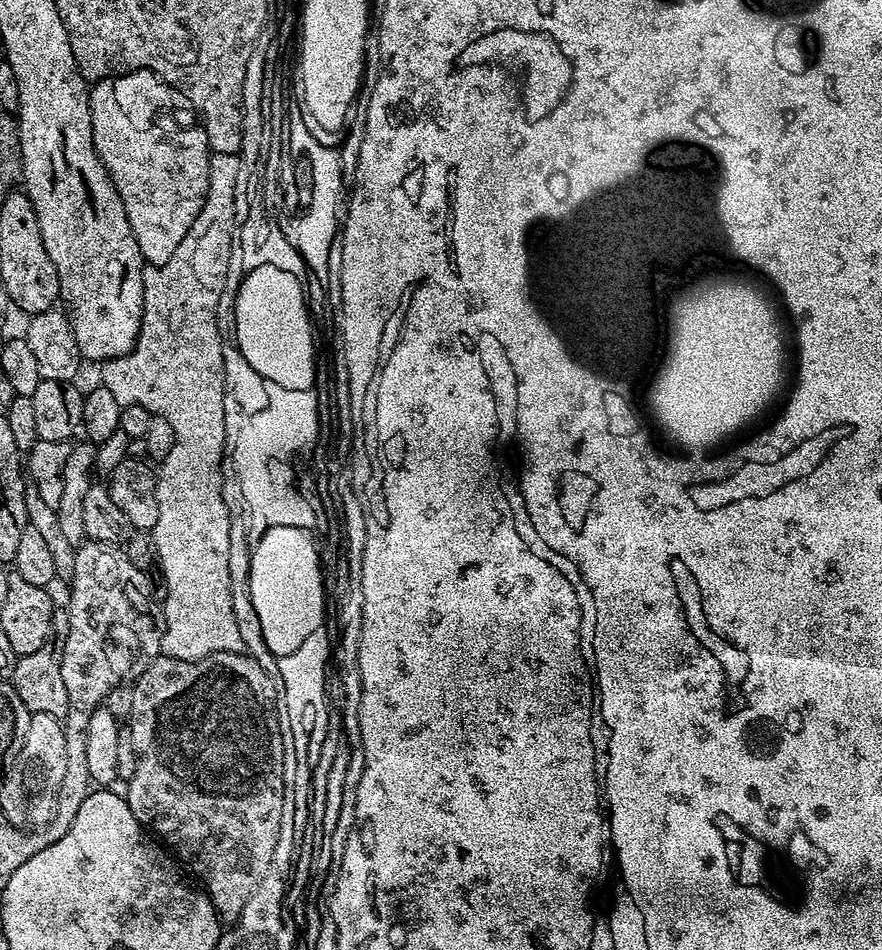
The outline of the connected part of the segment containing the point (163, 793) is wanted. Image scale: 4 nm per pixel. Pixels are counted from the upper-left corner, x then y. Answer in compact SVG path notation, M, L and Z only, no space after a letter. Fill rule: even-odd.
M216 652L200 660L190 661L175 660L161 654L150 662L150 666L142 669L132 684L133 712L127 718L126 725L134 738L137 765L133 776L126 781L128 805L134 818L138 818L138 822L143 824L145 829L155 833L169 849L176 848L175 859L202 885L203 891L207 892L214 906L217 918L224 926L231 926L238 922L242 910L246 910L246 902L250 902L254 890L260 885L262 878L266 878L269 856L272 854L272 845L276 841L277 820L280 819L281 755L276 723L281 720L281 717L276 712L275 696L278 696L278 688L276 684L276 688L272 685L268 670L265 665L259 664L257 660L244 652Z

